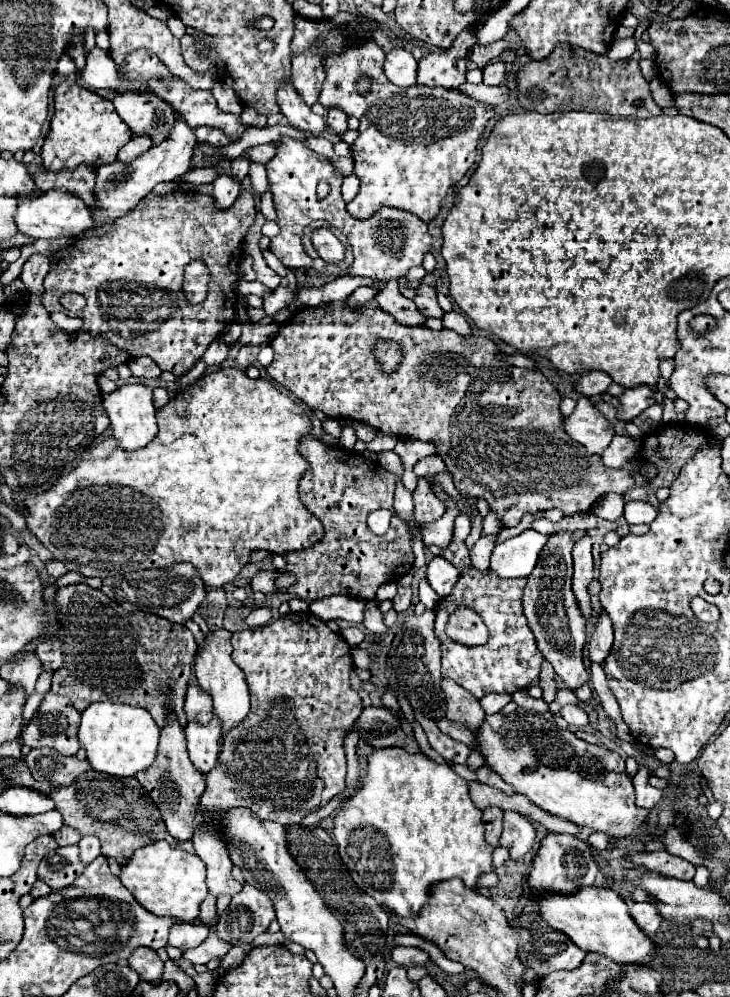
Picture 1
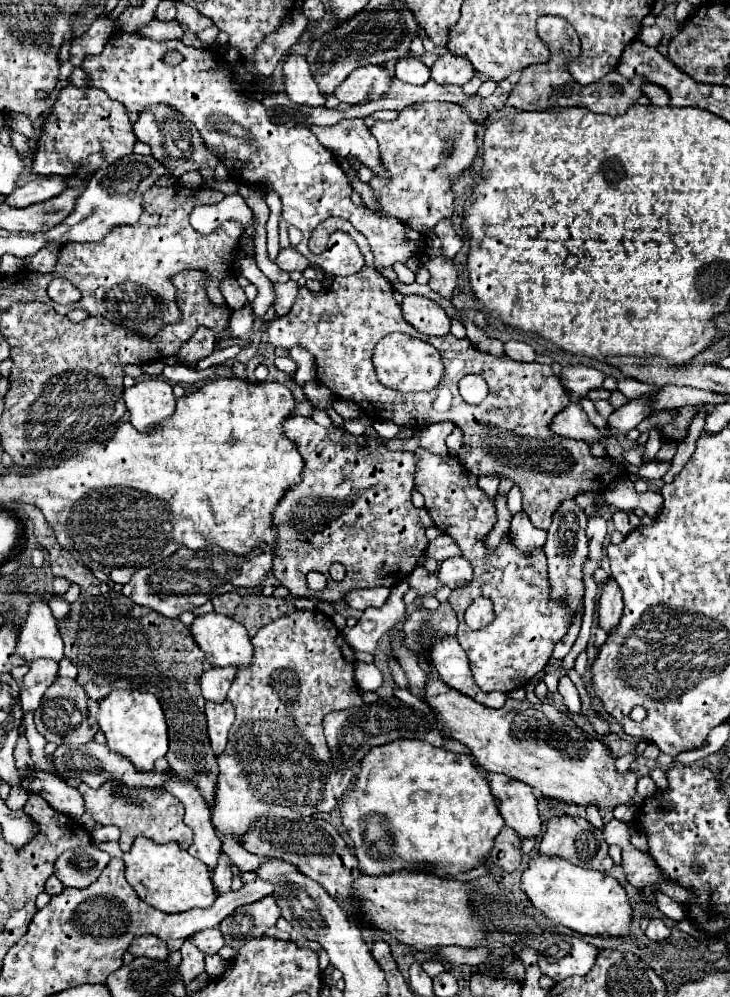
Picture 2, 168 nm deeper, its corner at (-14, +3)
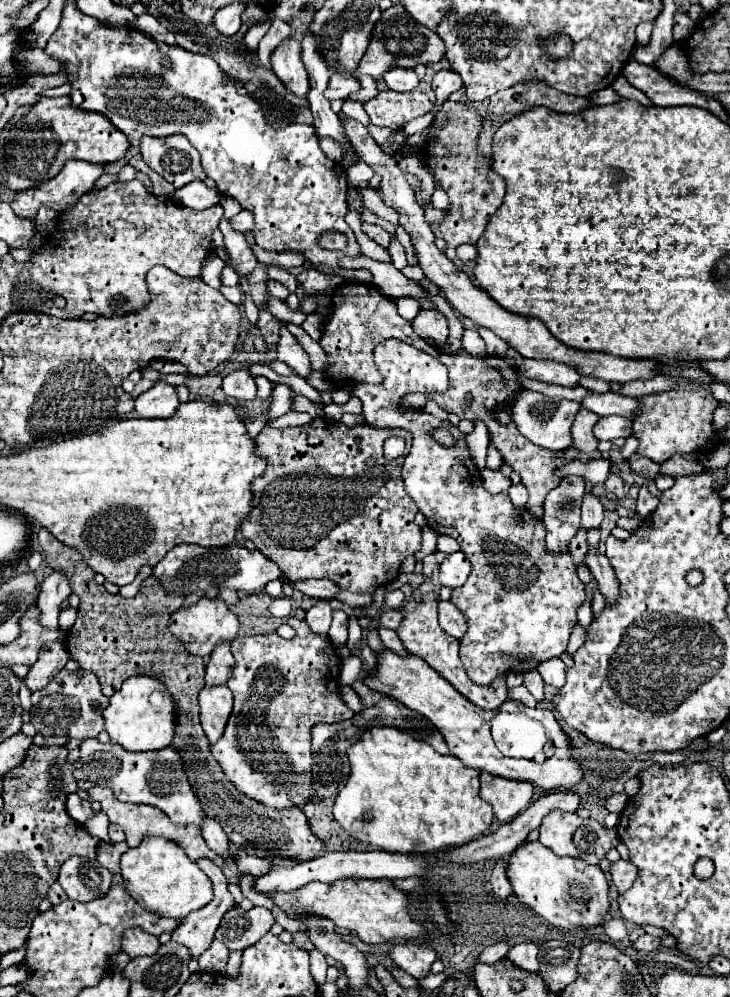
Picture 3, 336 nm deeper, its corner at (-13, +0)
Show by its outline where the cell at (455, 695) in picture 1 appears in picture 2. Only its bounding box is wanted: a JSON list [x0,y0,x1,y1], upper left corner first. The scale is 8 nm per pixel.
[419,628,507,708]

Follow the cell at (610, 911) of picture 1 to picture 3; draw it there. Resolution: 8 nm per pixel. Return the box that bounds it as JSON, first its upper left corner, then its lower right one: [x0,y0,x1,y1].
[508,843,610,931]

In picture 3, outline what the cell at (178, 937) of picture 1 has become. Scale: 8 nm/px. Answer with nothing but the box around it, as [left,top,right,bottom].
[198,941,228,973]

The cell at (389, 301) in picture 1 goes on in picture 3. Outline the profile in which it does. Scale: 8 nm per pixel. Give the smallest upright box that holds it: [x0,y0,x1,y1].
[412,309,448,347]

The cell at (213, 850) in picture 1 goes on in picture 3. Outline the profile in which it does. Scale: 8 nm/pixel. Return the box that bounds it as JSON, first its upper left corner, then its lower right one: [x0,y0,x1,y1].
[212,617,354,807]

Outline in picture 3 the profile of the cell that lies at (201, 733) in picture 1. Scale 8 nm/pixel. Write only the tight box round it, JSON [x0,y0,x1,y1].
[198,685,232,743]

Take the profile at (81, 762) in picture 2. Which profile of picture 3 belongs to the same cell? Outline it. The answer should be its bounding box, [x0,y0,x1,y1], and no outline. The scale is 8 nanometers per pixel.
[80,739,206,827]

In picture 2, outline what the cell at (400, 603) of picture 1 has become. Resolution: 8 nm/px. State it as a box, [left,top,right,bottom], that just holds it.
[407,568,437,596]

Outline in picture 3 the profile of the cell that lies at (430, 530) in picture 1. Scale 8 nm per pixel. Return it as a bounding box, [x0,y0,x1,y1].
[352,385,586,685]

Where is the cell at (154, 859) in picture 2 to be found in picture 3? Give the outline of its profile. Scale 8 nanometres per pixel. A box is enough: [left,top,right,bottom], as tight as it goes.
[120,837,212,919]

